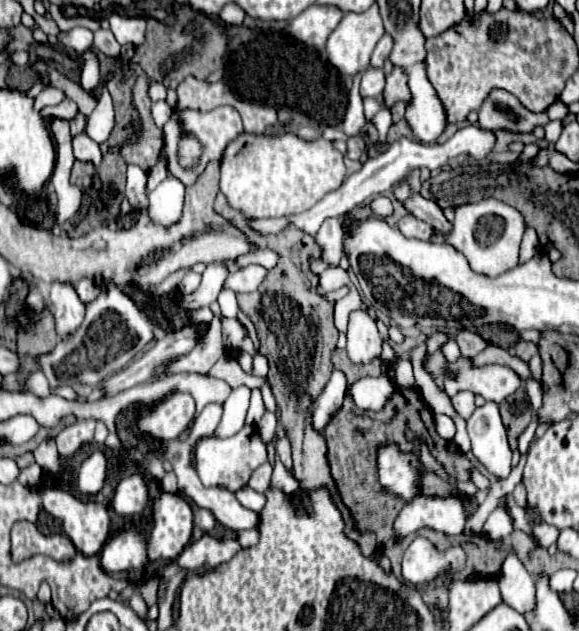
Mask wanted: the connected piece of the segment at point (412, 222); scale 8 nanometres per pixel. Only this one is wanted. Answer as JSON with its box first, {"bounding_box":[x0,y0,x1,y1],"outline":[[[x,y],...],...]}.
{"bounding_box":[398,215,436,241],"outline":[[[406,215],[398,221],[398,229],[406,235],[406,237],[414,237],[414,239],[422,239],[422,241],[428,241],[432,237],[436,237],[432,231],[434,227],[430,227],[428,223],[412,217],[412,215]]]}

